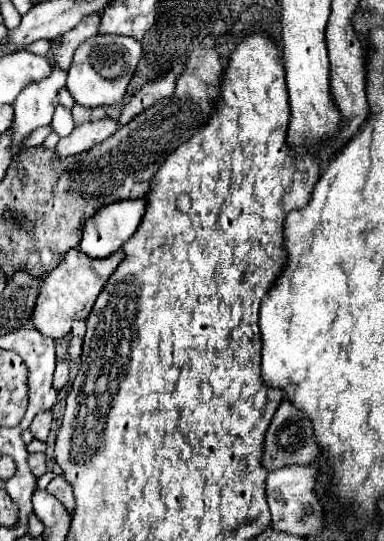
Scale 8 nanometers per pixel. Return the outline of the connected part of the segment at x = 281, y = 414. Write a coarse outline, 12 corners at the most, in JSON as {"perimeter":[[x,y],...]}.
{"perimeter":[[283,399],[267,435],[271,471],[315,461],[309,417]]}

